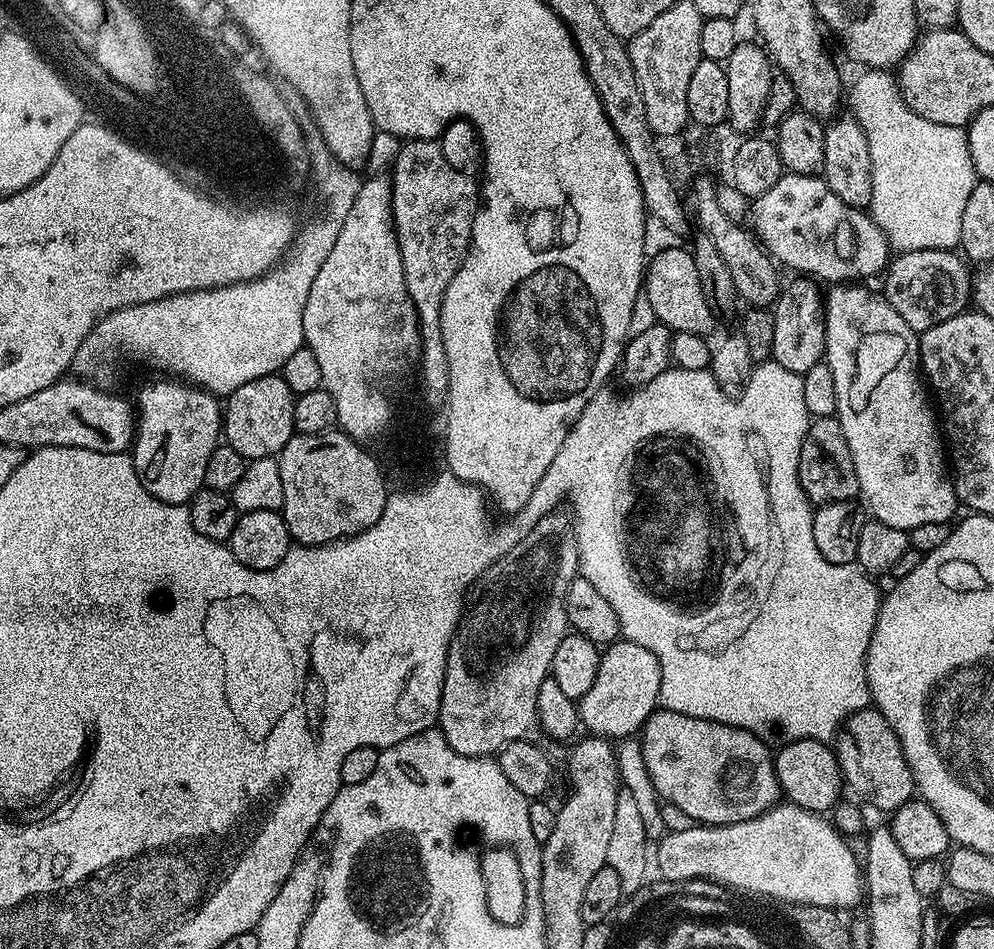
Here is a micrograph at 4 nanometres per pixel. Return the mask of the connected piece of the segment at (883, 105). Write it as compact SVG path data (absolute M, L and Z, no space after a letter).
M864 70L852 84L851 115L862 126L870 146L872 167L872 221L884 231L889 245L897 253L910 250L955 249L962 234L962 210L970 190L978 183L976 167L970 158L968 134L964 128L930 122L910 110L900 93L897 77L888 70Z

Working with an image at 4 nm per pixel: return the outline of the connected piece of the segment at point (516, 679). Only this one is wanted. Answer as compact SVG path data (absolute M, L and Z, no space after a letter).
M553 510L548 512L538 523L531 525L528 532L516 545L509 547L503 556L499 556L486 571L480 575L480 579L472 585L467 597L466 607L460 616L454 638L450 642L450 650L446 658L446 670L442 682L442 698L440 699L440 718L438 727L450 750L454 750L463 756L487 756L499 753L507 744L513 744L519 740L532 740L537 735L540 723L538 722L538 686L542 686L544 680L549 679L554 650L558 650L558 642L562 642L564 636L569 635L568 622L568 591L570 582L574 582L580 571L580 555L576 545L576 529L574 520L567 511Z

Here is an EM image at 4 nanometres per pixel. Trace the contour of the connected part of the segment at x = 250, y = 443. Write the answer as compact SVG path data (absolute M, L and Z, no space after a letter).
M273 374L254 378L246 386L238 386L222 404L222 436L226 444L233 447L246 461L258 458L279 457L280 451L290 442L296 432L294 426L294 402L290 386L286 386L283 375Z

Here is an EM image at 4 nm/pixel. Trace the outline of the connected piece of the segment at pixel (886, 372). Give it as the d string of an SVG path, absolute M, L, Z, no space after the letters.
M840 282L829 287L832 289L829 292L827 289L824 296L824 355L830 374L834 374L835 417L840 421L842 434L846 434L854 458L860 496L866 508L868 503L867 511L875 519L886 522L886 526L910 530L925 522L948 524L958 509L958 501L946 463L942 428L922 379L919 335L902 322L898 310L894 310L879 291L871 292L860 287L864 286L856 282Z

